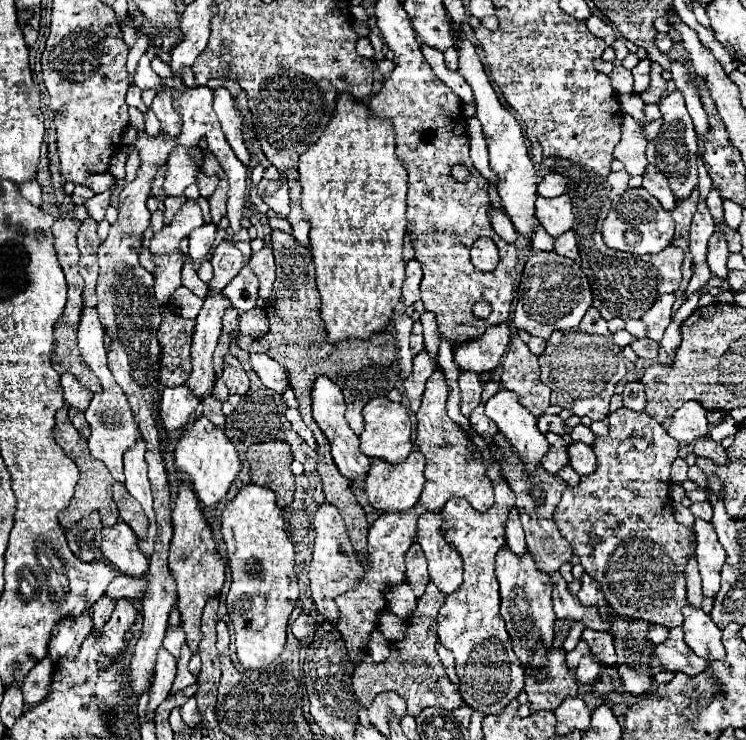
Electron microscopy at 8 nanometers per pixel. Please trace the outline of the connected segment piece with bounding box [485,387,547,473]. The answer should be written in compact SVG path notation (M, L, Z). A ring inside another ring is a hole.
M501 387L487 403L485 413L507 435L517 455L523 459L527 473L533 473L547 453L547 439L537 429L537 419L519 403L519 395Z

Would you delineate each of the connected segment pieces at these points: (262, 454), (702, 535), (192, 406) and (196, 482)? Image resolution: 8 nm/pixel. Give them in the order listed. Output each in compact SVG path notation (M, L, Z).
M285 441L255 443L247 449L251 483L275 491L277 505L281 509L293 503L295 495L295 475L289 465L293 461L291 447Z
M695 519L695 535L697 535L697 563L703 579L703 595L715 597L719 591L719 571L725 561L723 547L715 537L715 529L711 523L703 519Z
M185 385L173 387L173 389L163 389L161 393L161 403L159 403L159 415L163 421L163 427L169 435L175 435L185 429L189 423L189 417L195 413L199 401L195 401Z
M199 417L177 443L175 467L181 473L181 481L189 481L189 485L193 487L201 509L207 509L217 505L227 495L229 485L241 471L241 461L237 457L235 445L225 437L225 433L211 425L211 421L207 421L205 417Z

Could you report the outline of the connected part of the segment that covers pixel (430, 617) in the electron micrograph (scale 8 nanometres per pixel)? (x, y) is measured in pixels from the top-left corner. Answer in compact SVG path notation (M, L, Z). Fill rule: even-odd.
M431 581L429 591L425 591L423 597L417 599L417 609L415 609L413 617L407 619L405 637L391 645L393 655L383 663L375 663L369 657L369 653L363 653L361 661L353 663L353 689L355 689L355 695L361 705L369 707L373 697L381 691L399 693L407 701L407 713L413 717L419 711L423 711L425 707L443 707L447 711L453 711L463 703L457 687L449 681L449 677L441 665L441 659L437 655L437 649L435 649L435 645L439 641L435 621L437 621L437 611L443 605L445 597L447 595L443 591L439 591L439 587Z

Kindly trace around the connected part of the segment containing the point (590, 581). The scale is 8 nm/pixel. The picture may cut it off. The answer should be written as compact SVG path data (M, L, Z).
M583 573L583 577L581 577L581 591L577 593L577 597L579 597L579 601L583 605L595 605L595 607L603 609L603 617L609 617L609 605L607 605L605 597L603 597L603 593L599 589L599 583L591 575Z

